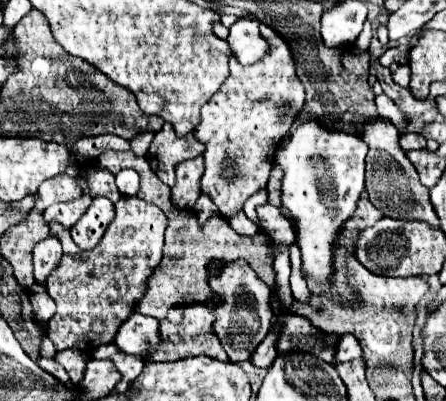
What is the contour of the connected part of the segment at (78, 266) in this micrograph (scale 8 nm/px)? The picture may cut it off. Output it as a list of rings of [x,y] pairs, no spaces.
[[[123,197],[115,204],[115,219],[92,251],[79,249],[69,231],[51,225],[51,233],[57,233],[63,245],[61,261],[45,281],[47,293],[57,303],[57,313],[49,321],[49,339],[57,351],[79,349],[89,353],[115,339],[121,323],[145,297],[147,281],[153,275],[149,271],[161,263],[167,223],[167,215],[159,207],[147,205],[139,197]]]

